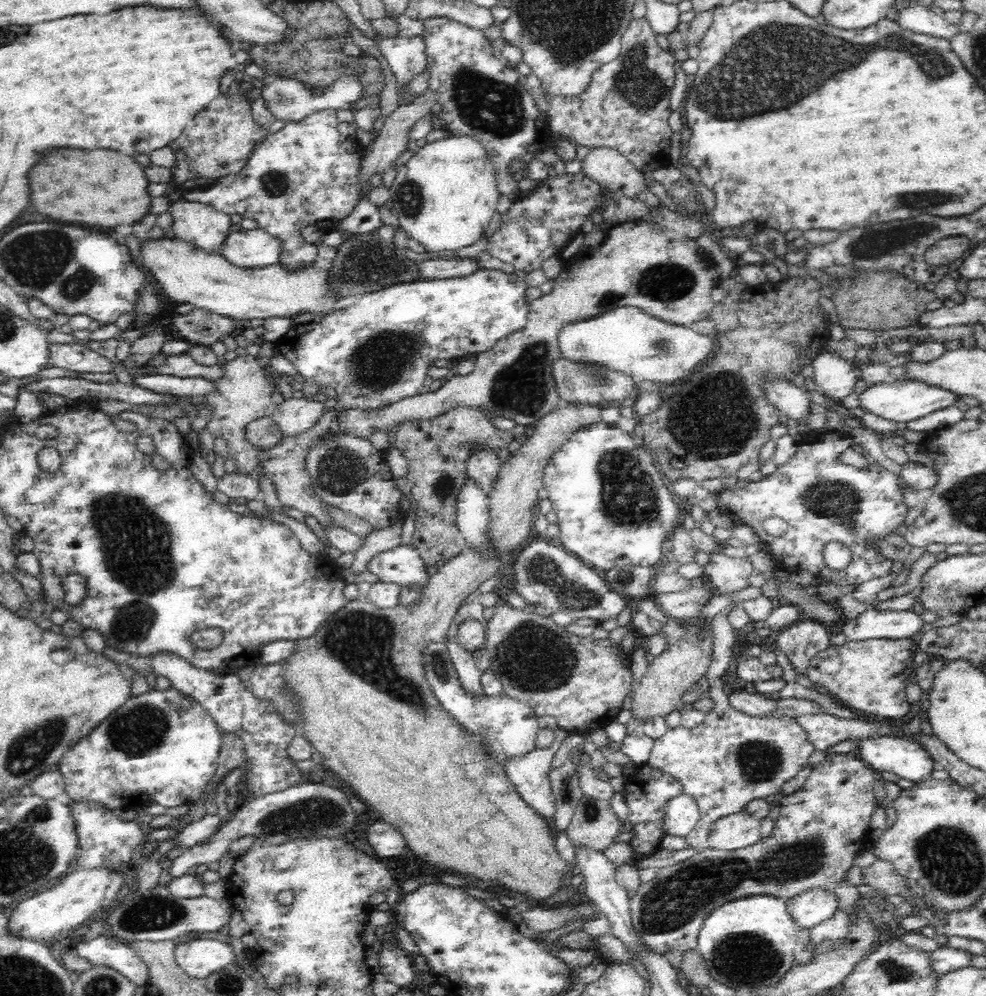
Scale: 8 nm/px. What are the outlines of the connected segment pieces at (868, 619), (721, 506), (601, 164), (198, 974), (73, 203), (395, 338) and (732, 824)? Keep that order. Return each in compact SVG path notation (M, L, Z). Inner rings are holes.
M870 608L856 620L850 620L844 626L844 636L848 642L852 640L910 640L918 638L920 630L924 628L926 620L914 610L900 610L900 612L878 612Z
M840 436L830 442L798 444L798 452L790 462L778 466L770 476L762 476L750 484L740 482L736 486L724 486L718 494L718 512L728 512L736 524L754 528L778 566L784 566L790 572L806 570L816 578L830 580L832 584L858 588L864 582L886 578L892 572L894 560L882 554L880 544L886 544L886 538L896 534L906 522L908 506L904 504L898 478L876 460L870 460L870 452L864 446L856 444L852 438ZM850 448L864 456L868 466L856 468L844 464L842 454ZM766 518L786 520L788 532L780 538L768 536L764 532ZM830 542L840 542L854 552L854 560L844 572L830 572L824 566L822 550Z
M594 146L582 160L582 172L614 194L634 196L634 192L648 188L642 172L616 148Z
M198 938L192 942L180 940L176 948L176 962L188 978L206 980L208 976L222 972L236 964L234 948L222 940Z
M58 150L54 154L46 154L34 172L30 172L32 186L32 204L38 212L52 216L54 220L62 220L66 224L84 224L84 226L104 226L114 228L120 224L134 226L150 216L152 210L152 194L148 192L150 180L144 168L134 162L126 154L118 154L114 150Z
M476 270L476 272L468 274L468 276L442 278L442 280L398 282L398 284L390 284L390 286L378 290L378 292L366 294L356 306L350 306L350 310L332 314L332 316L324 318L320 324L314 324L312 322L308 326L300 326L300 324L292 326L292 330L280 342L274 342L274 350L280 352L280 354L284 354L296 366L298 374L306 378L306 382L316 382L320 388L332 386L338 392L338 406L346 406L348 410L382 408L382 406L388 406L388 404L394 404L394 402L406 400L406 398L414 398L414 396L426 394L428 388L424 386L424 378L428 376L426 372L434 364L434 360L446 358L446 360L454 360L456 362L456 356L462 356L466 352L484 352L484 350L490 350L502 338L520 332L528 324L528 314L530 314L530 306L532 306L532 302L526 298L526 290L528 290L528 286L526 286L524 280L520 280L516 274L506 274L506 272L500 272L500 270Z
M744 810L714 824L706 848L718 852L734 852L750 848L762 840L764 838L760 838L760 820L752 818L752 814Z

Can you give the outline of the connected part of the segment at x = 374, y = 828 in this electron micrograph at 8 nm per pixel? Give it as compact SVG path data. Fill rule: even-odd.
M378 820L374 824L368 826L368 842L374 848L374 852L378 854L378 858L394 858L400 856L406 848L406 836L402 834L402 830L396 830L394 826Z

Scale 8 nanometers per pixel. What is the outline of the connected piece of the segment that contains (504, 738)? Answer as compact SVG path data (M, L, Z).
M428 640L426 642L426 646L422 650L422 668L424 668L424 678L426 678L428 686L432 688L432 692L436 694L436 698L444 704L444 708L448 712L452 712L476 736L478 736L480 726L486 728L486 732L494 740L494 750L490 752L490 756L494 756L498 762L502 762L502 756L520 756L524 752L536 750L534 742L536 742L540 716L534 714L534 710L530 706L526 706L518 700L512 700L510 696L496 696L496 698L488 696L488 702L480 702L476 706L460 682L460 674L454 666L454 658L450 654L448 640Z

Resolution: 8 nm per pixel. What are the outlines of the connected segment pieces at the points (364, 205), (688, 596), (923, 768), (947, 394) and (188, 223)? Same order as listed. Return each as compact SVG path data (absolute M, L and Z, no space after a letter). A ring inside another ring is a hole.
M364 190L360 192L360 196L362 198L358 202L358 208L346 222L338 224L338 230L348 230L350 234L372 234L376 238L376 234L386 226L378 214L380 206L372 204Z
M708 586L704 588L692 588L688 592L676 592L676 594L656 594L654 602L662 610L664 616L672 620L692 620L700 618L702 606L712 598L712 590Z
M866 734L862 738L850 738L854 746L854 756L860 758L866 766L870 766L876 772L892 772L898 774L902 780L914 780L922 782L926 776L934 772L934 760L932 756L914 740L908 740L898 734Z
M886 380L882 384L876 384L872 388L868 388L862 396L862 408L866 408L868 412L876 414L876 416L882 416L882 418L888 418L888 420L894 420L894 422L918 422L920 418L926 418L934 412L940 412L940 410L948 410L952 406L960 406L964 402L964 396L962 394L956 394L952 390L946 390L946 388L940 388L940 386L930 386L930 384L924 384L924 382L914 382L914 380Z
M182 198L174 202L170 212L174 216L176 238L190 242L208 254L220 254L232 234L230 214L218 212L202 202L186 202Z

